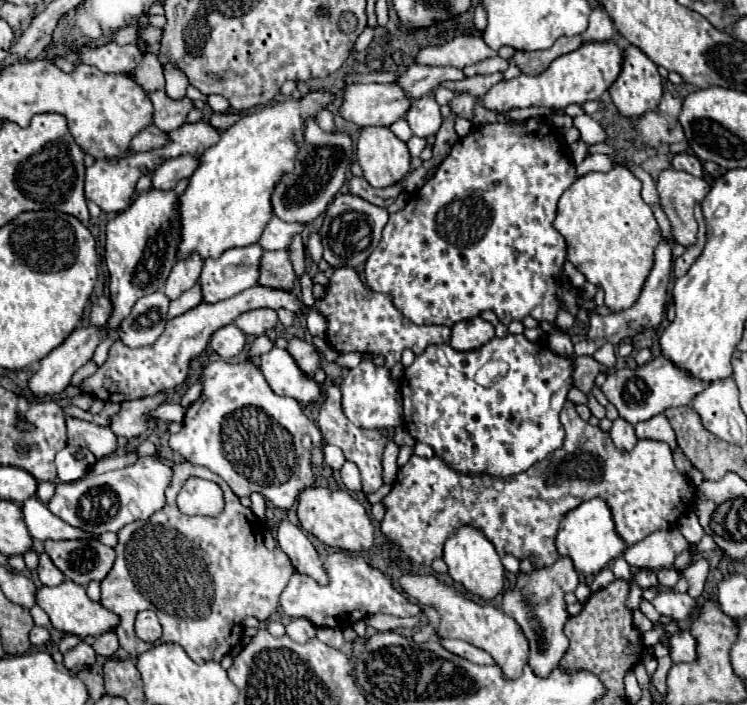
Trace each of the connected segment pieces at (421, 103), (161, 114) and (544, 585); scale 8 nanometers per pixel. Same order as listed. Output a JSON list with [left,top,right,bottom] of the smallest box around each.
[[406,96,442,138],[148,90,192,132],[502,556,578,676]]

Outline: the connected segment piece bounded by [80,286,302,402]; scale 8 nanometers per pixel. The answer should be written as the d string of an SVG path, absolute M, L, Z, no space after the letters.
M252 286L252 288L236 294L234 298L218 302L218 304L200 304L200 306L192 308L190 312L168 320L164 326L164 332L152 346L128 348L126 344L116 340L110 346L108 360L90 378L86 378L80 384L80 390L92 392L96 398L100 398L104 402L126 402L126 400L144 398L144 396L172 390L186 380L190 360L194 356L198 356L208 346L210 336L218 328L232 324L238 318L238 314L256 310L256 308L272 308L272 310L286 308L292 312L300 312L302 304L298 302L298 298L292 292L264 288L264 286Z

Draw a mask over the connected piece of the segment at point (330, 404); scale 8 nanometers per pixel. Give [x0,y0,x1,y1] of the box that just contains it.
[318,384,388,494]

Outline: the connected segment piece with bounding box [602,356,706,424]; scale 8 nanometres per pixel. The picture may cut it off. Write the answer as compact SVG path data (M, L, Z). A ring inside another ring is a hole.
M658 356L646 362L644 366L638 366L636 370L612 370L608 372L606 382L602 384L602 392L608 398L608 402L612 402L618 408L620 416L630 424L644 422L672 406L686 406L704 388L706 384L702 380L690 376L686 370L672 364L672 360L668 360L666 356Z

